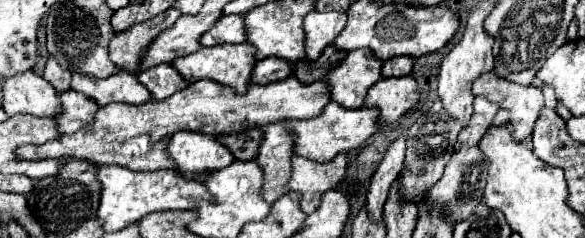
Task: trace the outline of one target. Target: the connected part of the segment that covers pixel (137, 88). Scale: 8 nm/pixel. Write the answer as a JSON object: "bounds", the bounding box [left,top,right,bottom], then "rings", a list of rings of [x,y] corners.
{"bounds":[72,72,152,106],"rings":[[[76,72],[72,74],[72,90],[90,96],[94,102],[98,102],[98,106],[106,106],[110,102],[144,104],[152,100],[150,92],[130,72],[116,72],[104,80]]]}

